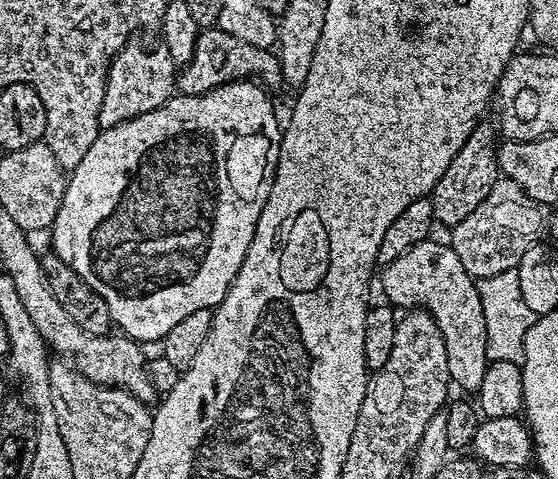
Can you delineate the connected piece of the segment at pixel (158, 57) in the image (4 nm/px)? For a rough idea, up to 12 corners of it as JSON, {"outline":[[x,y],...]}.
{"outline":[[122,45],[97,116],[110,130],[164,106],[175,63]]}

